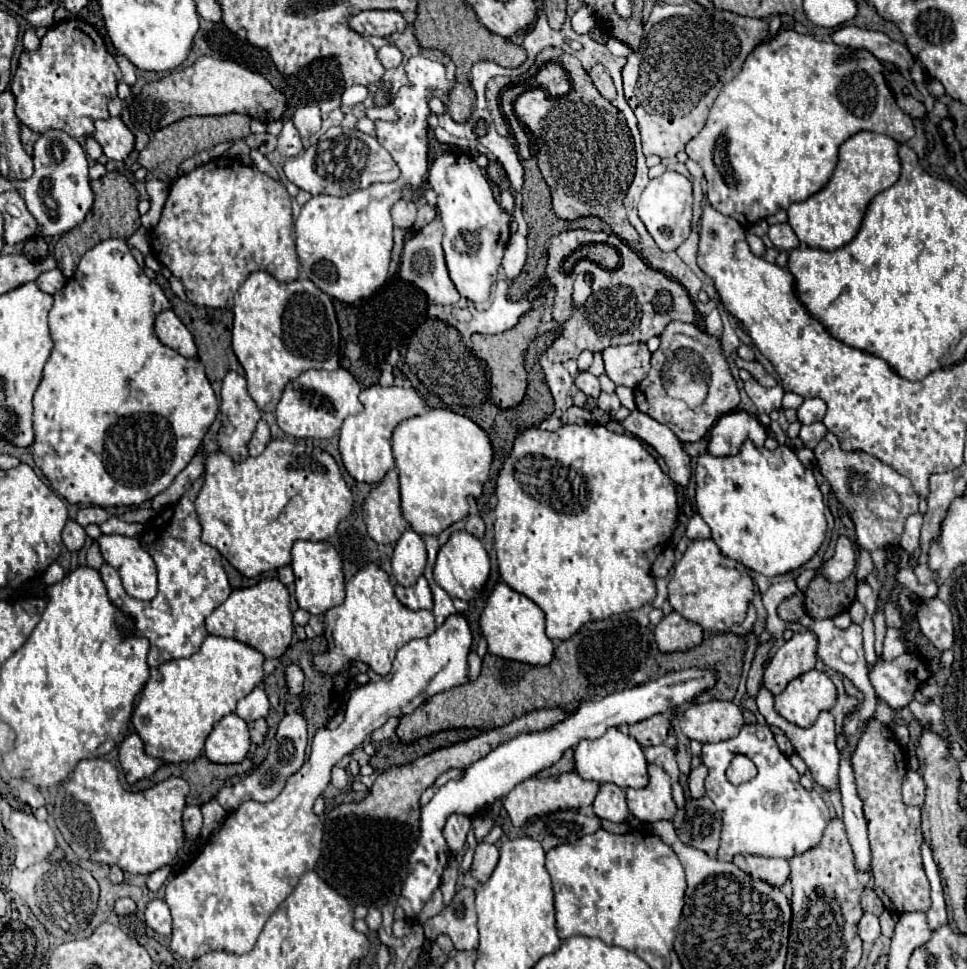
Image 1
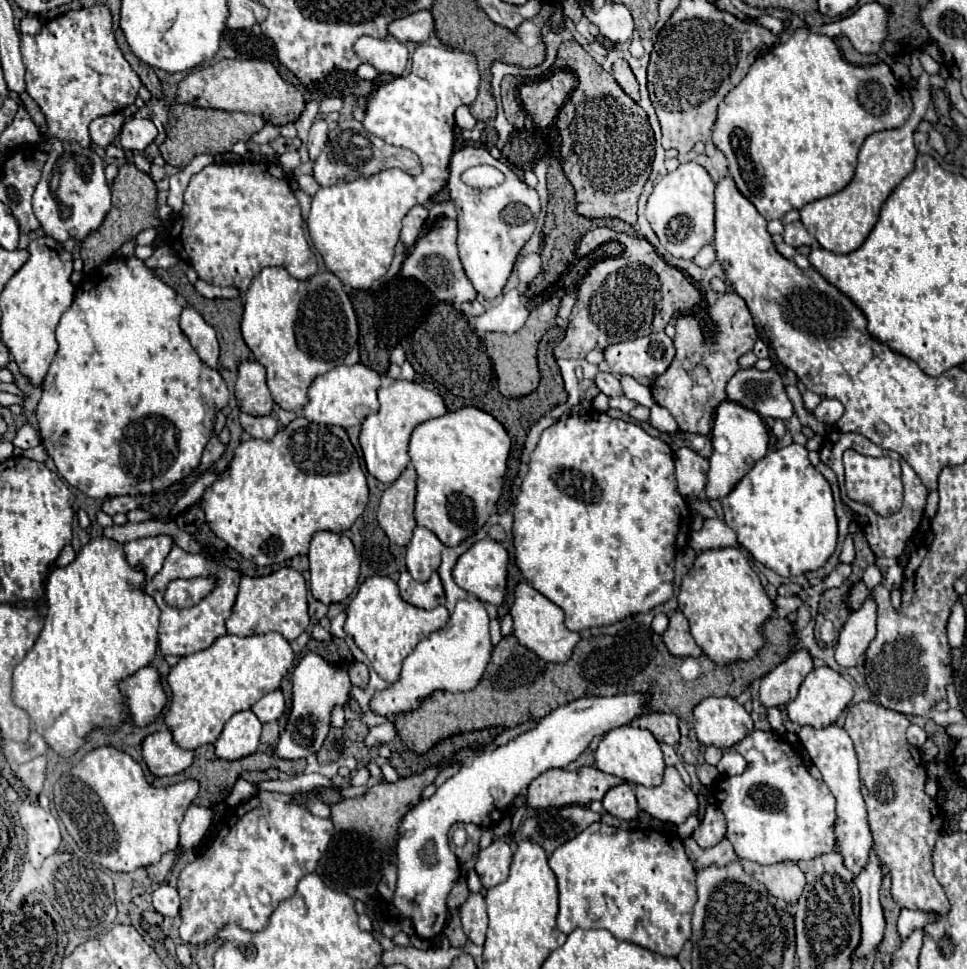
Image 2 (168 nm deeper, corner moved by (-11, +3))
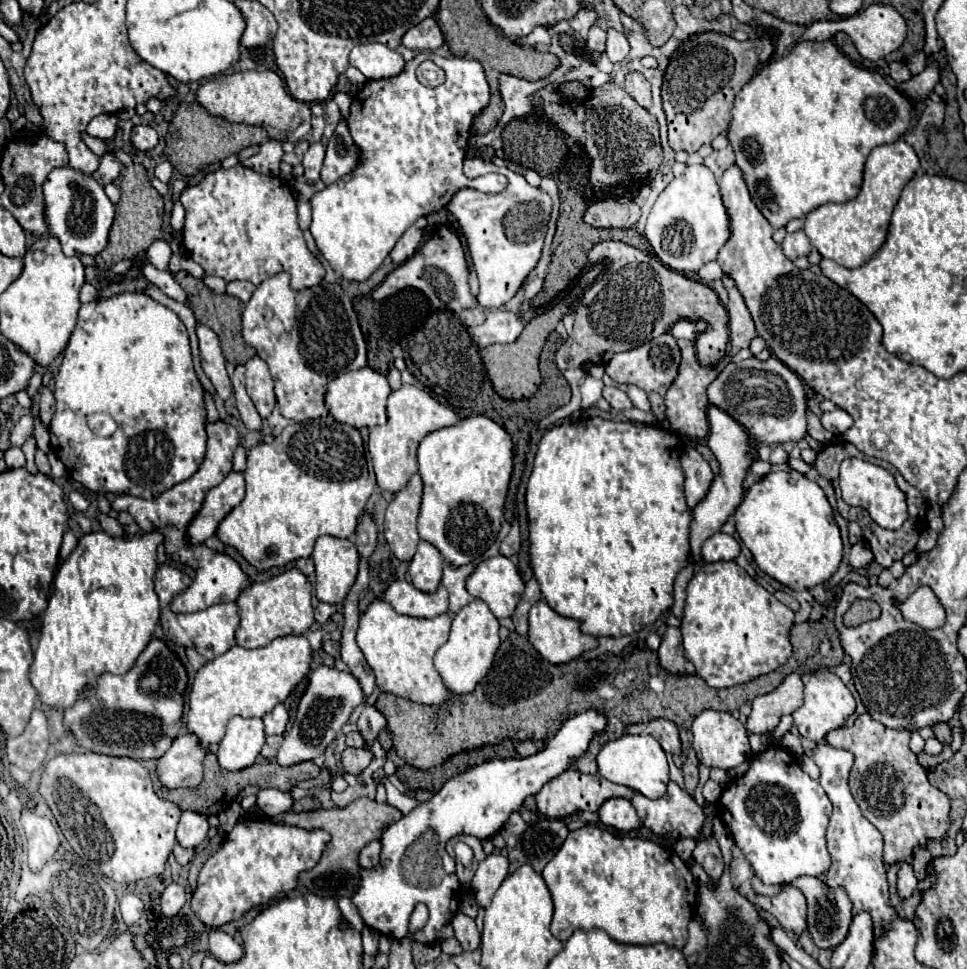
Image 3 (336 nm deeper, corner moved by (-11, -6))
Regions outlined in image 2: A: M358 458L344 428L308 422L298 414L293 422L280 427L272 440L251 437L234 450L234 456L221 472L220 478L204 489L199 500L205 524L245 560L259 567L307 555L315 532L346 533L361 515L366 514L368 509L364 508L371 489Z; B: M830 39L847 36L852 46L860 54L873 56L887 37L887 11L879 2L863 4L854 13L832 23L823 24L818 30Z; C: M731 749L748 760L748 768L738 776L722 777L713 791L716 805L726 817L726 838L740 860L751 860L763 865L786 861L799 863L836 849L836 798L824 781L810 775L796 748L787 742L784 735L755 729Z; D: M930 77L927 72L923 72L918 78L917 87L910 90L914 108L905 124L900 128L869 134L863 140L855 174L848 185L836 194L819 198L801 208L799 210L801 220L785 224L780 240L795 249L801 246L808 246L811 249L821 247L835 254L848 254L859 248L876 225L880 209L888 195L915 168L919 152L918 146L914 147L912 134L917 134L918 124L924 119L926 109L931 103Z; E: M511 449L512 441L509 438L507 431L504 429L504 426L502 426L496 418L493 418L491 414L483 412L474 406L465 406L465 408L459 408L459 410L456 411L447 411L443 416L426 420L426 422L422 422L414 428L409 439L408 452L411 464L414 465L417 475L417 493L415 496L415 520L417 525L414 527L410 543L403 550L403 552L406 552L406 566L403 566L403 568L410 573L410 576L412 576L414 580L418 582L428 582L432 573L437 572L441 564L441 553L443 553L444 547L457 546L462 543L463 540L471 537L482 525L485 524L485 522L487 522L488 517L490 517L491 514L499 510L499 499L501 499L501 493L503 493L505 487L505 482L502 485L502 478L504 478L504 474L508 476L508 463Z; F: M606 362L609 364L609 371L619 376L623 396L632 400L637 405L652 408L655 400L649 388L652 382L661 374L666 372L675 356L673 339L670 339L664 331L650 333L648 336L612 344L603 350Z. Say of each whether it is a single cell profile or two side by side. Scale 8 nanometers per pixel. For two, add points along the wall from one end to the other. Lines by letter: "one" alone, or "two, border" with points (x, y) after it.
A: one
B: one
C: one
D: two, border (801, 220), (805, 229), (819, 246)
E: two, border (417, 525), (429, 529), (445, 545)
F: two, border (619, 376), (630, 375), (638, 382), (648, 386)

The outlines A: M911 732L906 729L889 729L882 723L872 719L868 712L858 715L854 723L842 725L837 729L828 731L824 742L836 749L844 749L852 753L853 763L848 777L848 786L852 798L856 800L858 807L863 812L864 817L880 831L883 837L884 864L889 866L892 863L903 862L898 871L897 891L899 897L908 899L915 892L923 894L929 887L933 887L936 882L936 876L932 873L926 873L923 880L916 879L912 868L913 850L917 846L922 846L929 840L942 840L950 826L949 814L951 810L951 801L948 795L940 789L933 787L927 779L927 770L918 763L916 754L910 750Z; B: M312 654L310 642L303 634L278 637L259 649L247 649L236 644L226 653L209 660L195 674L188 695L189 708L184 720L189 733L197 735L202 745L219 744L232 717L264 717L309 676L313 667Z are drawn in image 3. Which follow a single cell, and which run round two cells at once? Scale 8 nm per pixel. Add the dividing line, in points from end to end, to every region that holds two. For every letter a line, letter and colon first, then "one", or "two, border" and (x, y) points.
A: one
B: one

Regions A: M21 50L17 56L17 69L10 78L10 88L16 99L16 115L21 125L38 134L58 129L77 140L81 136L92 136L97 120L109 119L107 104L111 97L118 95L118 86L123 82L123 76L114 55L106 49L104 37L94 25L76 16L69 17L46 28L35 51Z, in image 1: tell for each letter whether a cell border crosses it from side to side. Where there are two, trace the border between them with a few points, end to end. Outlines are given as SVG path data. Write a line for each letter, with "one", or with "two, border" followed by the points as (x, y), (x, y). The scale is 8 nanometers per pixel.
A: one

